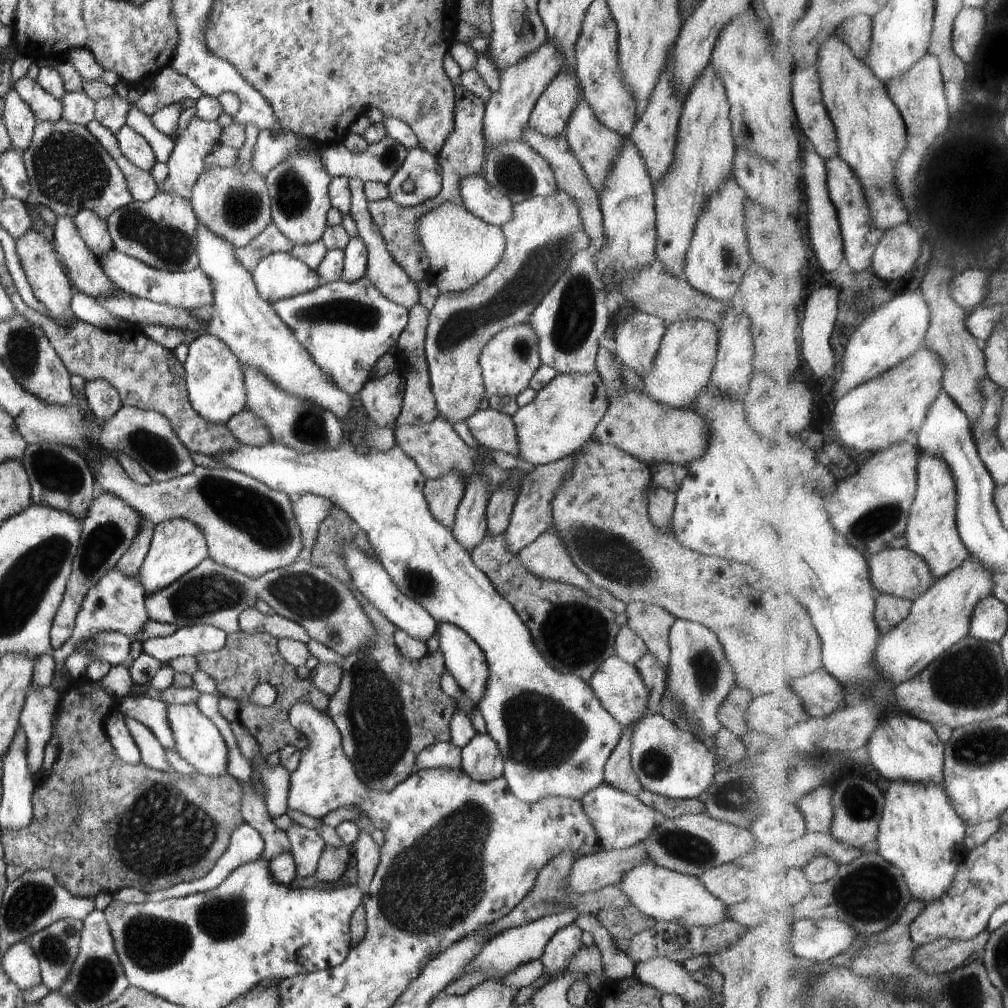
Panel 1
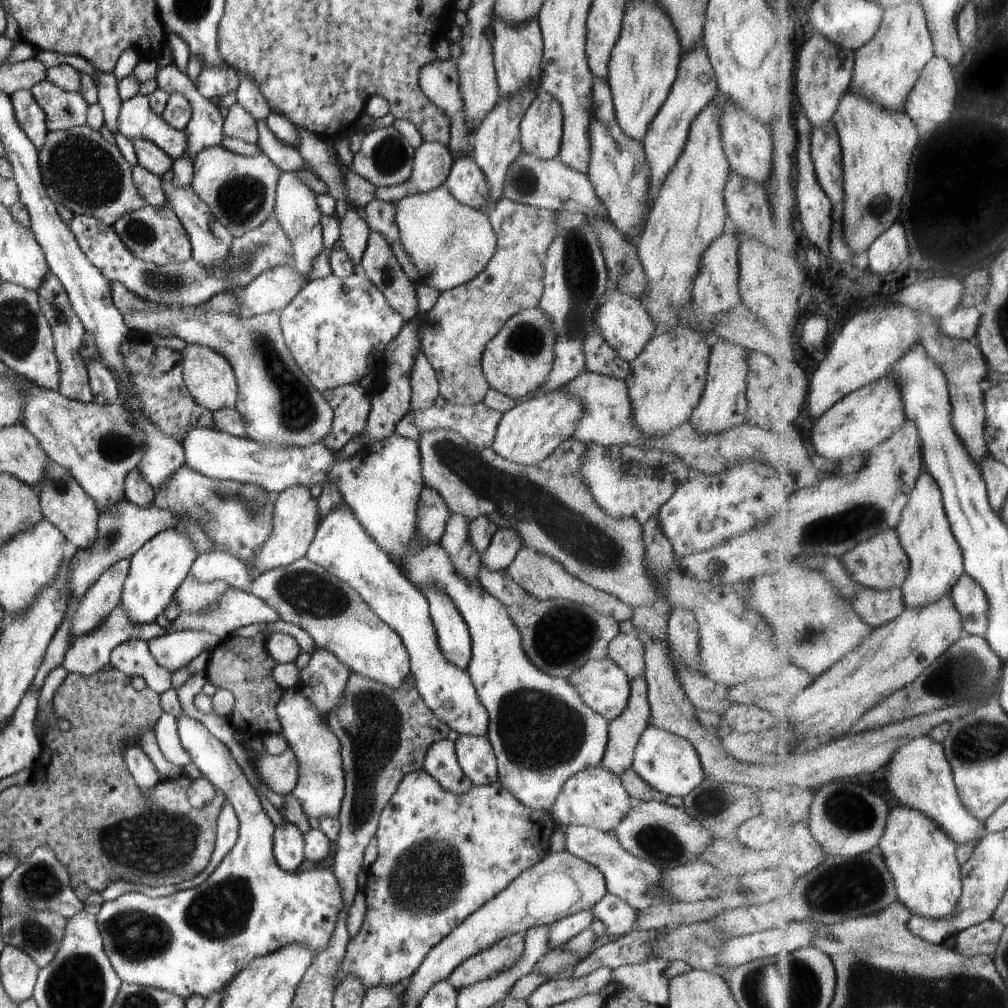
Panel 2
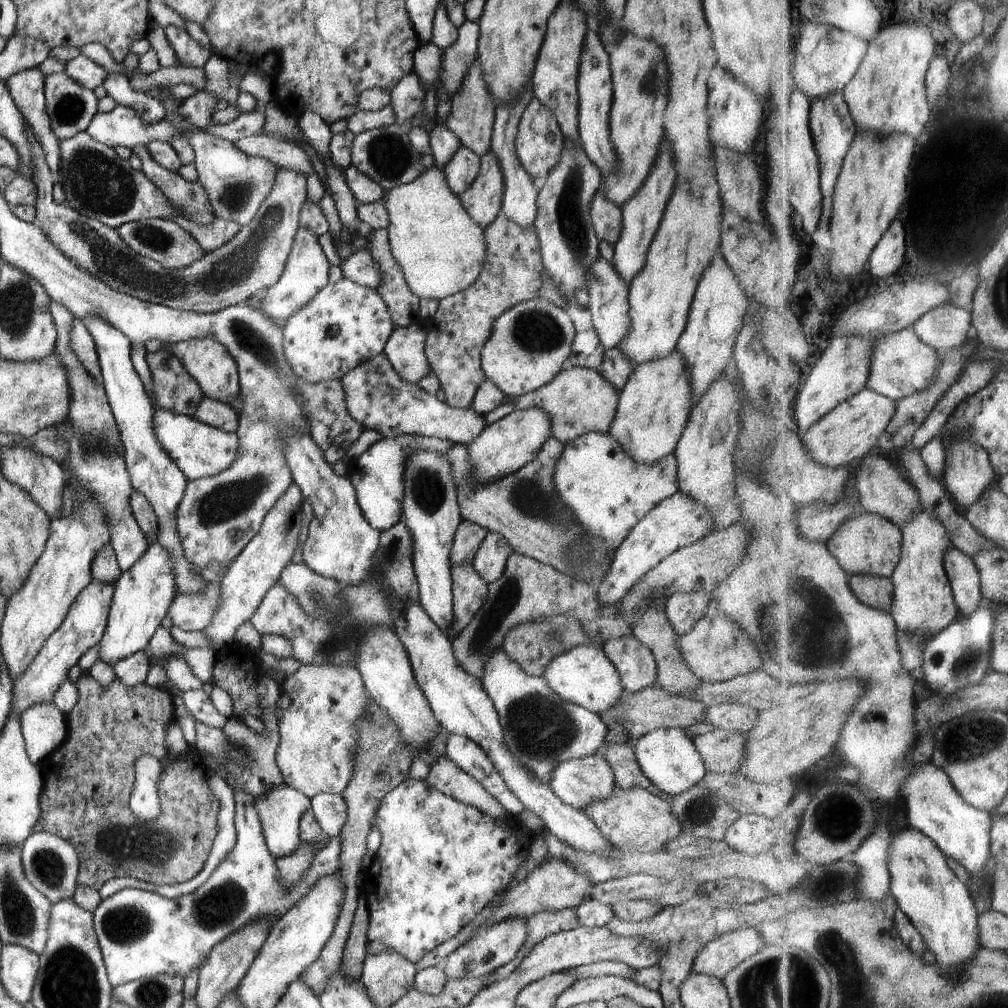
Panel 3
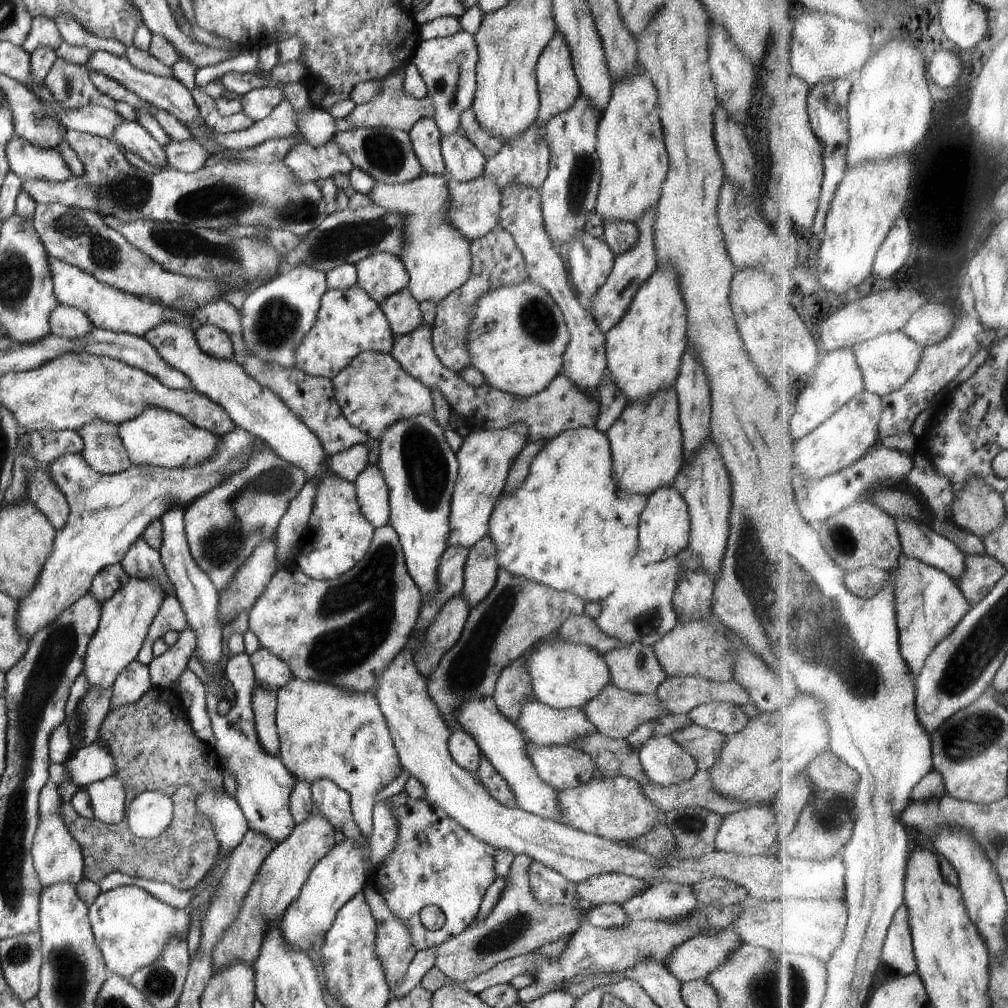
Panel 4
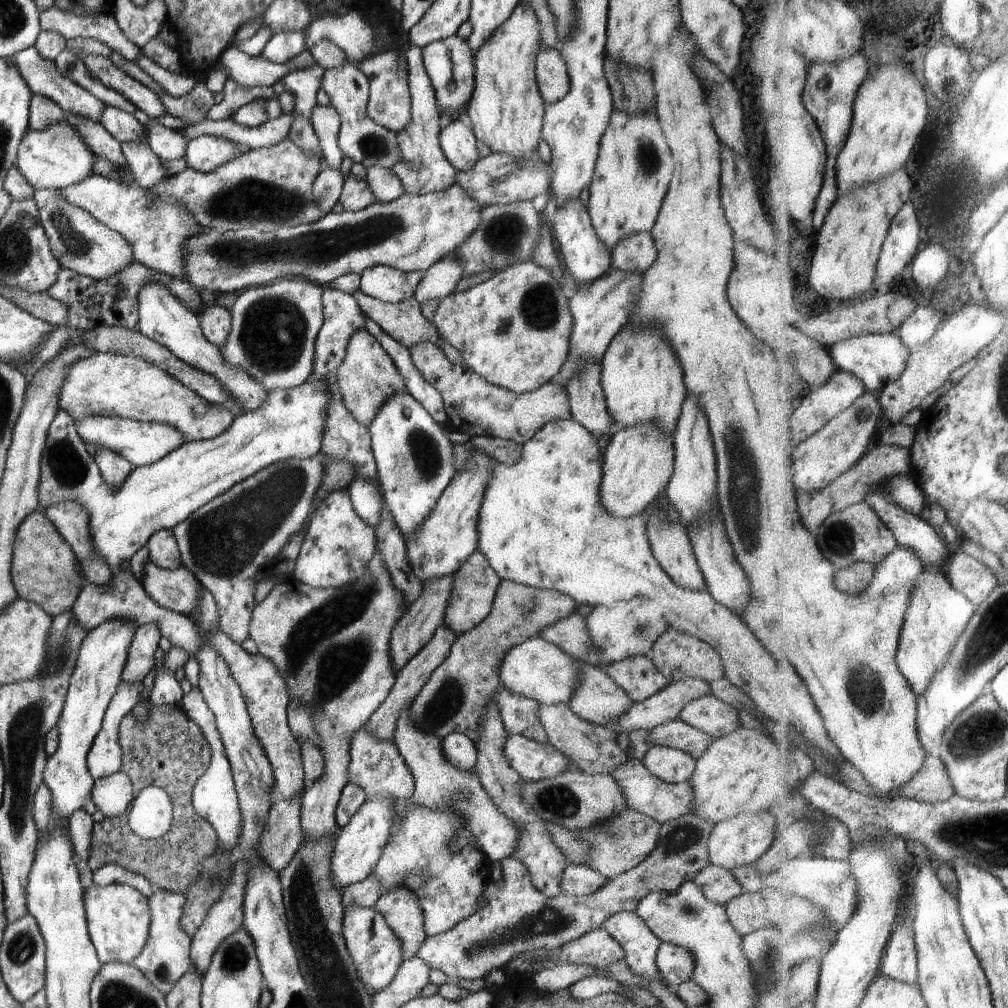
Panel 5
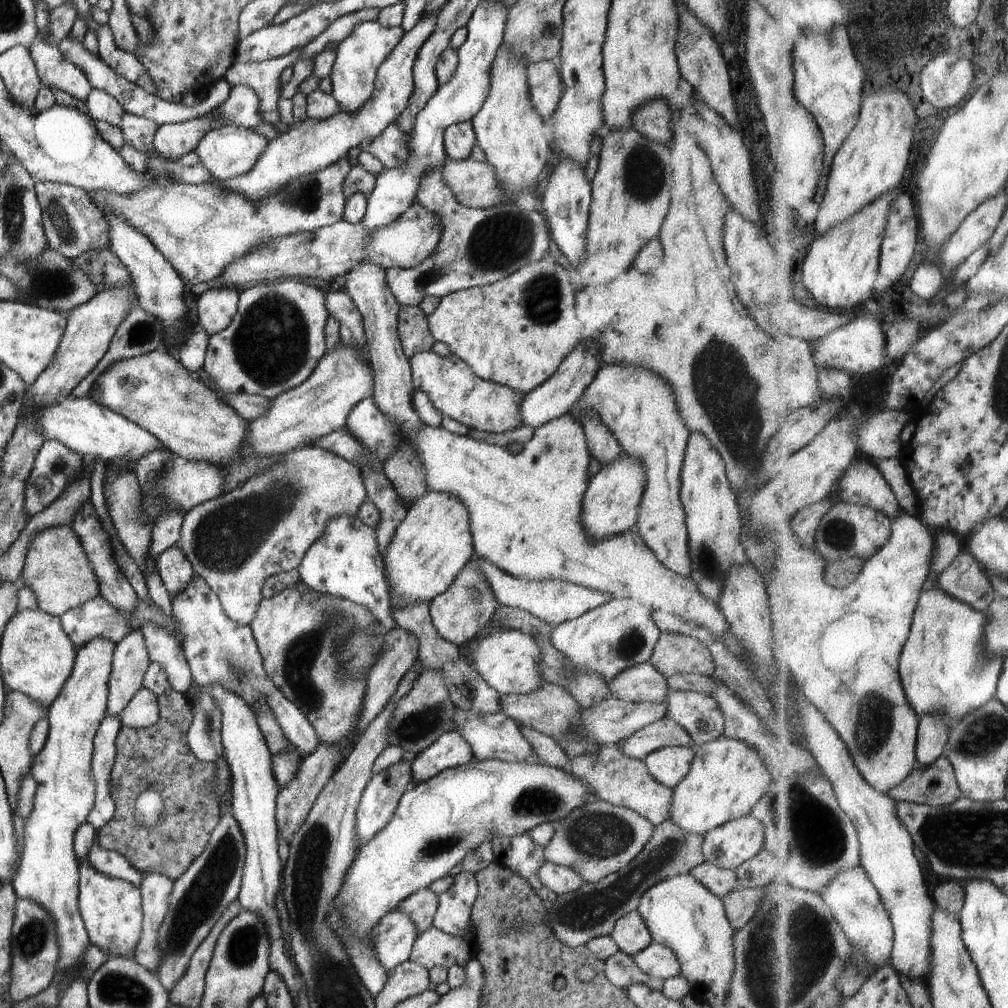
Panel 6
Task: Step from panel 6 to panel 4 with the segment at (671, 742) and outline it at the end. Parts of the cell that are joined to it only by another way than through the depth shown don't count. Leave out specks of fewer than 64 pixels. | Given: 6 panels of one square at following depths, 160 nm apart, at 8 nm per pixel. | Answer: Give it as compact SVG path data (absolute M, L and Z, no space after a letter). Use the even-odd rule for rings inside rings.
M694 724L675 730L670 736L688 751L697 767L705 771L716 764L727 740L721 732Z

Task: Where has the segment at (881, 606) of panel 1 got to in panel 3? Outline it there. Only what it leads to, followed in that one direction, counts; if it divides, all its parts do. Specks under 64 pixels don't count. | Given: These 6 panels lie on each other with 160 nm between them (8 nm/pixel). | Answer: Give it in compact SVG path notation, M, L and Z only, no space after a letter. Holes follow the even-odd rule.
M853 575L850 579L851 587L857 597L871 607L878 606L880 602L886 602L886 598L892 600L892 594L895 594L893 579L866 575Z

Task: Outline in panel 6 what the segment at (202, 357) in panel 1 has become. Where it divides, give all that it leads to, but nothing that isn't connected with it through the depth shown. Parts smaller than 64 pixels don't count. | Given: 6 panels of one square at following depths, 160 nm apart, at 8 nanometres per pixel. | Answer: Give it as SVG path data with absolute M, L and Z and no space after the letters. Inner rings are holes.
M234 287L211 289L201 294L198 304L198 326L204 329L208 336L224 330L237 311L239 292Z

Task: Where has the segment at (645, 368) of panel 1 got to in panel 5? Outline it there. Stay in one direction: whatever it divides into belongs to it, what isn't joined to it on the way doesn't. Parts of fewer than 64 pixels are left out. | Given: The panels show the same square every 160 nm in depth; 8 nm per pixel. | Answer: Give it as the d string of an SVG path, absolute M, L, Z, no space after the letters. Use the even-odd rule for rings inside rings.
M579 198L567 201L562 207L557 207L552 225L556 242L560 246L560 254L564 258L563 263L566 262L567 270L570 271L570 275L577 284L591 283L610 271L612 268L611 252L598 238L592 226L587 206L582 205Z

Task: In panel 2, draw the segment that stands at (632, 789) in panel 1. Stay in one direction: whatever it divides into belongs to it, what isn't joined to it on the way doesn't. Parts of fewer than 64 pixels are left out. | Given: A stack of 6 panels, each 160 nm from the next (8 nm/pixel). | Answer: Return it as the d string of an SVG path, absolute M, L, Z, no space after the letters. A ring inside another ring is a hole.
M644 675L630 680L631 693L627 707L614 719L609 721L608 744L600 766L609 773L620 776L633 766L635 748L644 729L650 724L650 707L647 699L647 684Z

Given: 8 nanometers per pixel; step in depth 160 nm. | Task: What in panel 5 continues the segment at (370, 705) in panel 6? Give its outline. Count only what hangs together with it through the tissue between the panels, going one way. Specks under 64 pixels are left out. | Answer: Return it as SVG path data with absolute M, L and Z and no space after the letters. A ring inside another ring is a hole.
M442 576L442 578L432 578L424 582L420 596L392 628L388 640L388 660L392 662L395 675L404 669L404 666L428 644L432 636L444 625L444 612L448 608L446 604L450 602L452 578L453 576Z

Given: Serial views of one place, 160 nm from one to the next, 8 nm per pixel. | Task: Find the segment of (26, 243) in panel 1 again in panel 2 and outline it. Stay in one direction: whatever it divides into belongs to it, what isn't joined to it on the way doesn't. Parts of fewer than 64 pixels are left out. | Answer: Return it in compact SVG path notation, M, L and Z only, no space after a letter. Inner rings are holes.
M54 273L44 276L42 284L35 290L39 296L41 311L44 313L53 332L55 355L59 360L60 388L59 393L68 400L79 403L94 403L93 394L89 385L87 366L79 355L79 346L84 338L85 328L72 308L65 288Z

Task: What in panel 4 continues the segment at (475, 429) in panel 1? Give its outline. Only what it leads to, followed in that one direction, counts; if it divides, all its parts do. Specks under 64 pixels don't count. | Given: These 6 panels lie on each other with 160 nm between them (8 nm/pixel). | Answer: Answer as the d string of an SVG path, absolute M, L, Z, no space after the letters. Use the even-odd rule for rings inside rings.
M372 350L360 352L331 382L341 415L353 428L360 430L369 438L380 441L384 428L396 424L398 420L406 420L412 416L428 416L434 420L434 402L430 390L412 376L407 375L390 353L373 352Z

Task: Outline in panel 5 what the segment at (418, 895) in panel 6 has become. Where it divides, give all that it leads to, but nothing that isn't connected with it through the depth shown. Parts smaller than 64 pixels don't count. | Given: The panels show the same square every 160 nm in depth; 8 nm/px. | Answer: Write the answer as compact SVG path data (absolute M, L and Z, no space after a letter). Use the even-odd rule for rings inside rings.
M407 886L392 888L380 896L374 909L386 918L386 924L400 940L404 961L413 958L428 938L424 932L424 912L416 902L414 891Z

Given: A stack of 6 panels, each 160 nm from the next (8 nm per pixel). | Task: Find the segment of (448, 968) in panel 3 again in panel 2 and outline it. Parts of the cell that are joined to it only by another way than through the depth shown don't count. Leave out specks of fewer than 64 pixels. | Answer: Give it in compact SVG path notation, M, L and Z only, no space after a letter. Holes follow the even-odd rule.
M523 934L504 937L489 949L465 960L449 976L449 983L457 990L497 977L514 967L523 955Z

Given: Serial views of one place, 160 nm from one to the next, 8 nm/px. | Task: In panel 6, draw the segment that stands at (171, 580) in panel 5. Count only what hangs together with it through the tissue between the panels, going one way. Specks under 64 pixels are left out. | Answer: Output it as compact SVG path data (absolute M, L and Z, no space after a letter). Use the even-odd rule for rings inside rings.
M196 574L183 591L177 592L171 598L171 605L172 616L181 626L185 636L184 658L191 670L193 682L200 686L222 685L239 694L250 708L252 701L264 699L276 717L276 722L281 726L284 736L297 748L301 758L311 755L321 743L319 736L304 713L274 686L272 679L266 674L249 625L241 627L234 624L222 610L216 593Z

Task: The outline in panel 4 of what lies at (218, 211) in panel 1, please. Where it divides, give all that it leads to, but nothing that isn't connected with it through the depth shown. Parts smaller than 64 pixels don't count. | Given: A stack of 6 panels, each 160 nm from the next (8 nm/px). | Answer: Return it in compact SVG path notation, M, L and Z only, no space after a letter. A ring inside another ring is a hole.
M92 51L91 55L87 58L85 67L89 70L90 74L98 73L115 80L119 85L133 92L140 100L150 103L157 109L166 111L177 121L180 121L184 125L184 128L191 134L191 138L203 147L209 156L214 156L214 154L226 150L211 137L213 132L210 127L205 127L205 122L203 121L203 117L199 115L199 110L193 96L187 87L177 78L173 76L157 77L153 74L142 72L134 68L126 57L115 56L106 51Z

